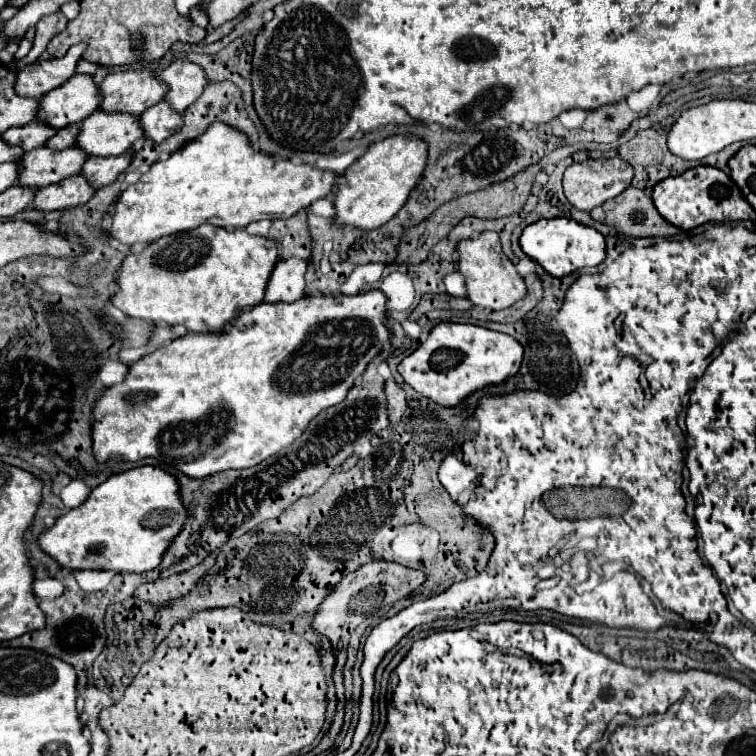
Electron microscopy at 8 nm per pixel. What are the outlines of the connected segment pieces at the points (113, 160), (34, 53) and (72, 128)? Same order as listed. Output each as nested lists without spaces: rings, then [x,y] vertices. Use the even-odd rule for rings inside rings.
[[[131,152],[123,156],[105,156],[105,158],[93,156],[85,160],[81,176],[87,178],[93,188],[101,188],[105,184],[111,184],[123,170],[127,170],[129,164],[131,164]]]
[[[59,10],[57,14],[45,16],[41,22],[37,22],[37,26],[35,26],[35,28],[37,28],[37,34],[35,34],[35,40],[33,40],[33,48],[31,48],[31,52],[29,52],[23,60],[17,60],[17,62],[15,62],[15,70],[21,70],[25,64],[35,62],[35,60],[41,56],[41,52],[47,48],[49,40],[51,40],[55,34],[59,34],[65,26],[67,26],[67,18],[63,16],[61,10]]]
[[[69,124],[69,126],[57,130],[57,134],[53,138],[49,138],[45,142],[45,146],[51,150],[65,150],[65,148],[73,146],[73,138],[77,138],[77,130],[79,130],[79,124]]]

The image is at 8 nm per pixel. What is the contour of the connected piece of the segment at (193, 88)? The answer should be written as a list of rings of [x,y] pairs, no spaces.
[[[175,60],[165,70],[155,70],[155,76],[167,86],[163,100],[179,114],[183,114],[201,96],[207,82],[203,70],[189,60]]]

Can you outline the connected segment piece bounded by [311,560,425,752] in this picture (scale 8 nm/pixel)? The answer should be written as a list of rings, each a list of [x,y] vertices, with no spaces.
[[[375,560],[375,562],[369,562],[369,564],[361,566],[353,574],[347,574],[341,582],[337,582],[333,586],[331,594],[325,596],[325,600],[319,604],[319,608],[317,608],[315,616],[313,616],[311,628],[317,634],[329,638],[329,642],[331,642],[331,652],[335,656],[333,682],[335,682],[335,692],[337,692],[337,710],[335,710],[331,728],[325,732],[325,736],[319,742],[319,746],[315,748],[315,752],[331,748],[331,744],[335,742],[335,738],[337,738],[337,734],[341,730],[341,724],[343,724],[345,696],[343,696],[343,676],[341,676],[341,670],[343,670],[343,664],[345,664],[345,648],[347,648],[347,640],[349,640],[351,632],[361,624],[361,620],[377,614],[383,606],[395,604],[397,600],[409,596],[423,580],[425,580],[425,576],[419,570],[413,570],[413,568],[407,568],[407,566],[401,566],[401,564],[393,564],[393,562],[387,562],[387,560]]]

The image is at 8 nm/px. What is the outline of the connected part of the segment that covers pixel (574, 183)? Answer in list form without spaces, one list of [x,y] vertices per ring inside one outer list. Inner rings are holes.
[[[589,158],[587,162],[579,162],[579,164],[571,164],[565,170],[563,176],[563,190],[567,200],[577,208],[577,210],[593,210],[595,206],[601,206],[605,200],[615,198],[617,194],[621,194],[633,178],[633,166],[621,158]]]

